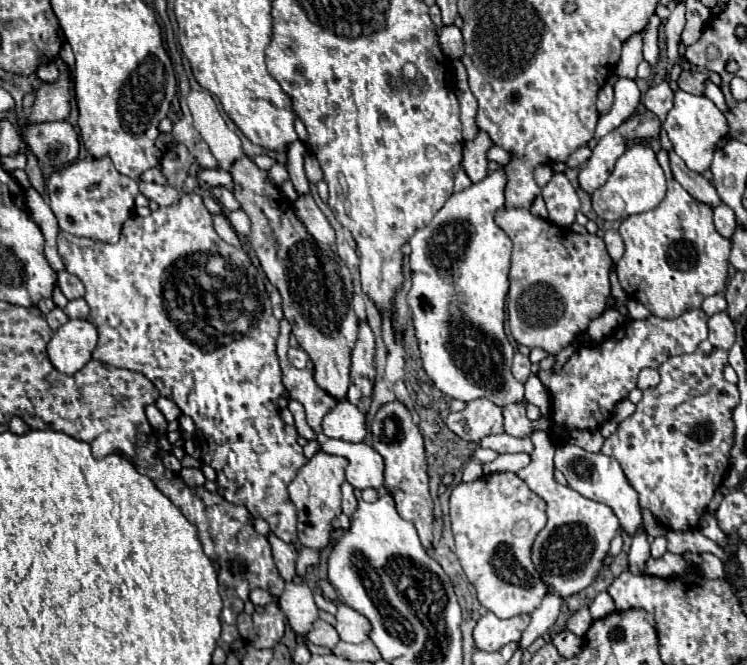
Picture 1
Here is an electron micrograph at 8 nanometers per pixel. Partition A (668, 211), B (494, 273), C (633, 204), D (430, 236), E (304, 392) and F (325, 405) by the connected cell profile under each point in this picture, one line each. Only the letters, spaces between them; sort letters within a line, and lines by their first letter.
A
B D
C
E F

